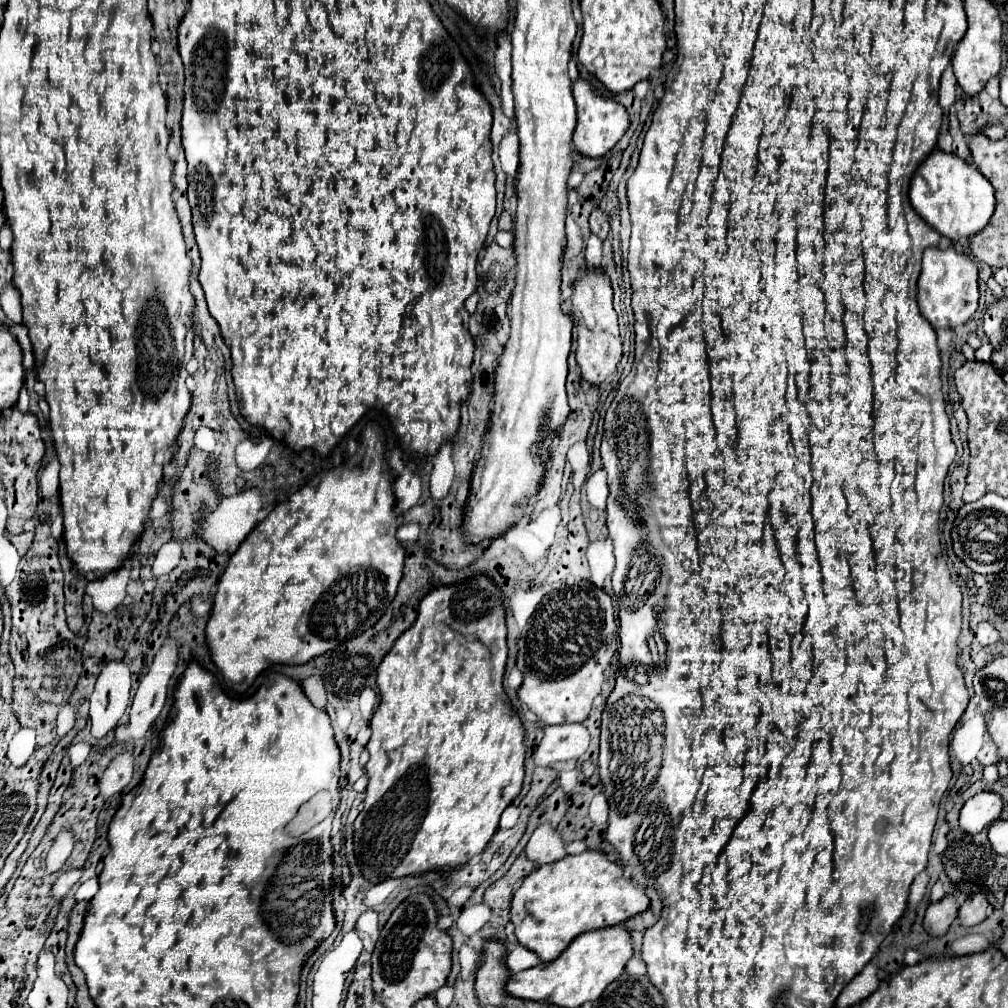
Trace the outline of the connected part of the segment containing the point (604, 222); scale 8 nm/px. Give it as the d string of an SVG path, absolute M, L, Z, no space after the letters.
M599 206L591 212L589 224L591 224L591 232L593 234L597 234L601 240L607 238L607 234L609 234L609 214L603 212Z

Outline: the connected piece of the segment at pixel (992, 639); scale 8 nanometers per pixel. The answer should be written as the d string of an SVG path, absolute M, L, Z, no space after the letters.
M979 622L979 626L975 628L975 636L977 636L977 642L983 646L995 644L999 640L999 632L991 622Z

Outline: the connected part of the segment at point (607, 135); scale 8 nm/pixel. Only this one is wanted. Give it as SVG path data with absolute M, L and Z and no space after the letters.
M575 80L573 82L573 96L575 96L575 104L577 104L577 128L573 132L573 144L575 150L581 152L583 156L591 156L591 158L599 158L605 152L609 152L625 134L625 130L629 128L629 116L627 110L621 104L615 104L611 98L607 100L601 94L595 94L595 90L591 88L591 84L587 80Z

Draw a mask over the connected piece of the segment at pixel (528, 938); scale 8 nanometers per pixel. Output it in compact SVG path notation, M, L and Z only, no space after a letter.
M585 850L563 858L561 862L539 866L531 872L513 894L511 922L519 944L535 952L541 962L551 962L575 936L587 930L621 924L643 912L647 906L647 894L623 876L623 868L619 864L611 862L599 850Z

